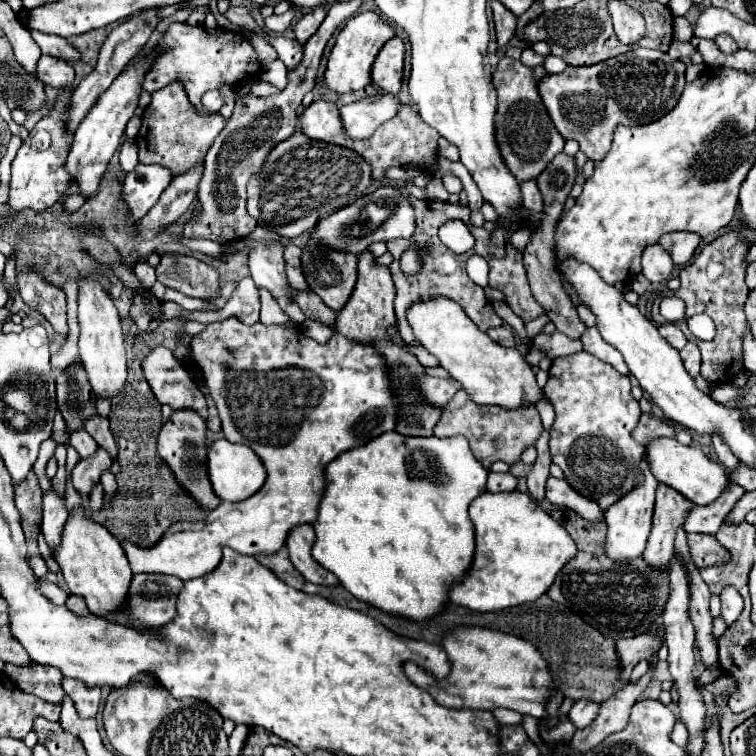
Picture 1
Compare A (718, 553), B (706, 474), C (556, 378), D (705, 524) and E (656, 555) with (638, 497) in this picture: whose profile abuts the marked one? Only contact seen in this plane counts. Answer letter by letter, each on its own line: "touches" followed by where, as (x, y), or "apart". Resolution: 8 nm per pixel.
A: apart
B: touches (650, 470)
C: touches (632, 488)
D: apart
E: touches (651, 521)

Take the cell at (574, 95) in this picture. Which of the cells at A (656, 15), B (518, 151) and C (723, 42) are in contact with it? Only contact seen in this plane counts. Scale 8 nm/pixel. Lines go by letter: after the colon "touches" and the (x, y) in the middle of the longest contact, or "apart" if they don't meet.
A: touches (652, 48)
B: touches (547, 111)
C: apart

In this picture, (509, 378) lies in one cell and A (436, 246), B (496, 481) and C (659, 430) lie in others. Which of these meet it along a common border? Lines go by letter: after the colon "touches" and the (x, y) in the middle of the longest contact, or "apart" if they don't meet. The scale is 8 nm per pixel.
A: touches (447, 298)
B: apart
C: apart

